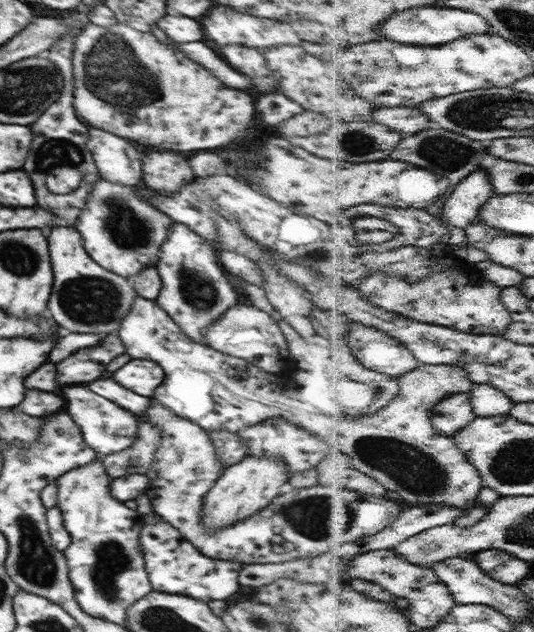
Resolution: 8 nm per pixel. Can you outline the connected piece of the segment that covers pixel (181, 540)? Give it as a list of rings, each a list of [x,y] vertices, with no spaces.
[[[165,520],[154,525],[145,524],[140,532],[145,568],[153,591],[181,594],[208,603],[232,599],[238,589],[244,589],[238,582],[242,563],[208,559]]]

